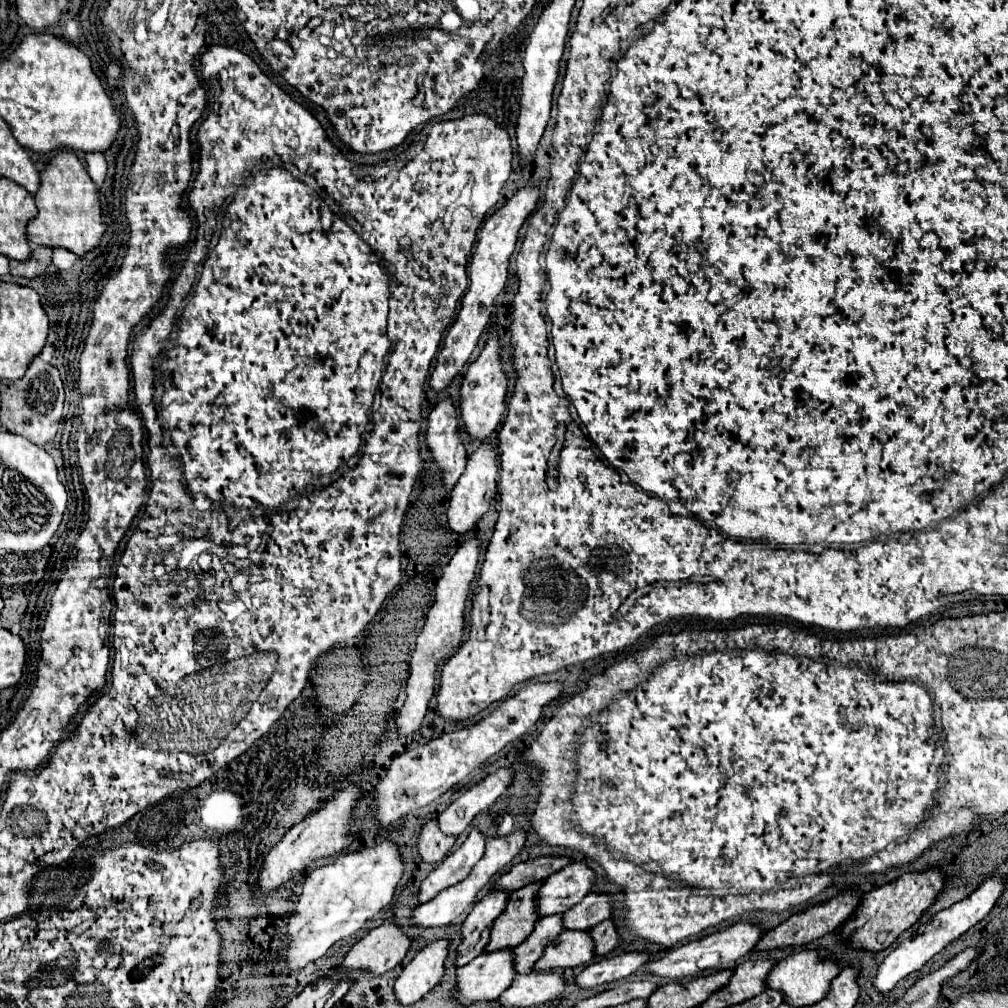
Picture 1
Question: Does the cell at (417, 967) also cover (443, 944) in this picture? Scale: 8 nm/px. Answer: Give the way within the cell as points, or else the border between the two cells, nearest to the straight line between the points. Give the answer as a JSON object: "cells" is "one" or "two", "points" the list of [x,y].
{"cells":"one","points":[[432,958]]}

